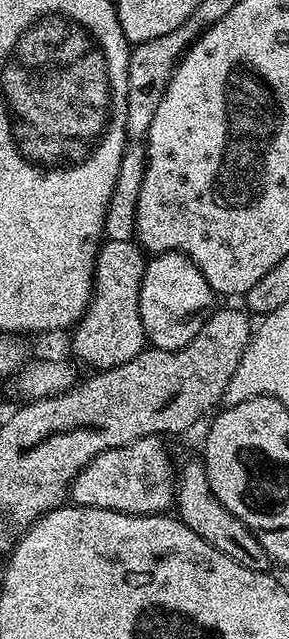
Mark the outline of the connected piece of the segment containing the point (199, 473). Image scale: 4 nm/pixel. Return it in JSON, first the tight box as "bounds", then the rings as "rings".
{"bounds":[176,460,271,573],"rings":[[[201,460],[186,461],[177,466],[176,513],[185,525],[196,531],[196,535],[200,535],[200,539],[204,539],[204,543],[216,547],[216,551],[228,555],[228,559],[261,573],[271,568],[270,557],[264,547],[260,547],[254,532],[243,521],[236,519],[236,515],[232,515],[232,511],[228,511],[228,507],[224,507],[220,499],[216,499],[208,483],[205,464]]]}

